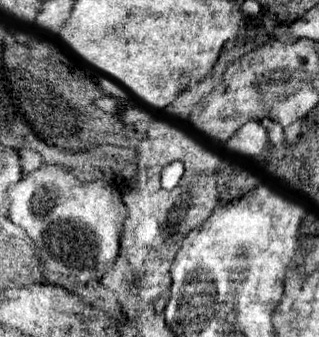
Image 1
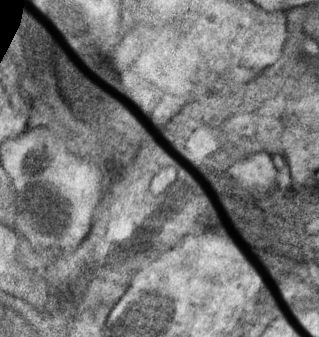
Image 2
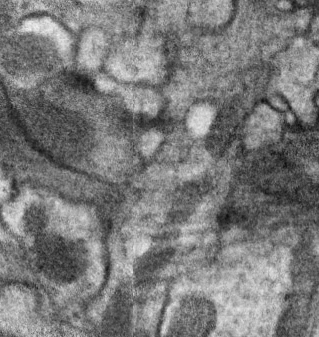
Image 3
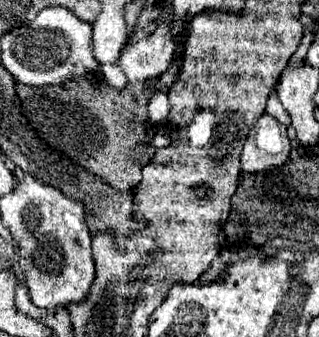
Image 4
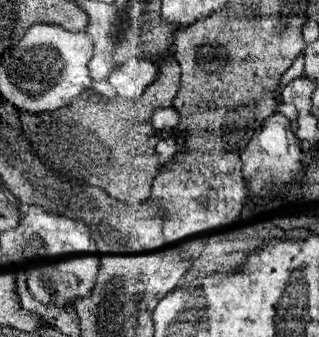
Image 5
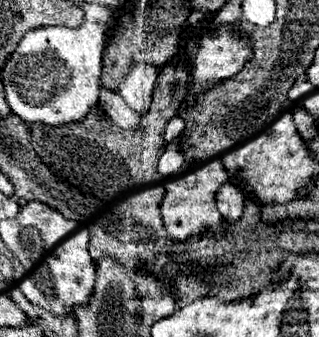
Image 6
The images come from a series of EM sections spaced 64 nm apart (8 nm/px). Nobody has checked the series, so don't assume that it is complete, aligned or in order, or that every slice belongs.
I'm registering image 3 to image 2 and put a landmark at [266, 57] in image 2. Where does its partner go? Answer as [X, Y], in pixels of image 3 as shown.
[224, 16]

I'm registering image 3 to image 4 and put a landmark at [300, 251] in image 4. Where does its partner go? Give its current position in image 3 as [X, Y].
[308, 236]

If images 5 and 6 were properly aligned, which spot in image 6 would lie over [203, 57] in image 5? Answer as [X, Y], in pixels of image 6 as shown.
[210, 56]

